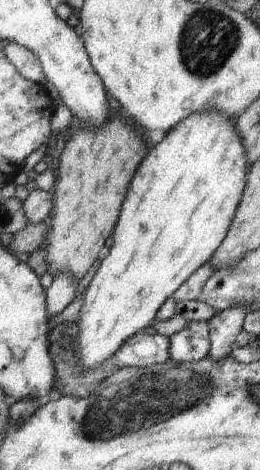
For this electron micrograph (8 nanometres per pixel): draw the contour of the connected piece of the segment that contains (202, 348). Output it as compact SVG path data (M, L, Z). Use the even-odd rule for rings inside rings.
M187 321L187 326L171 335L169 358L176 363L200 361L210 351L210 332L207 321Z

